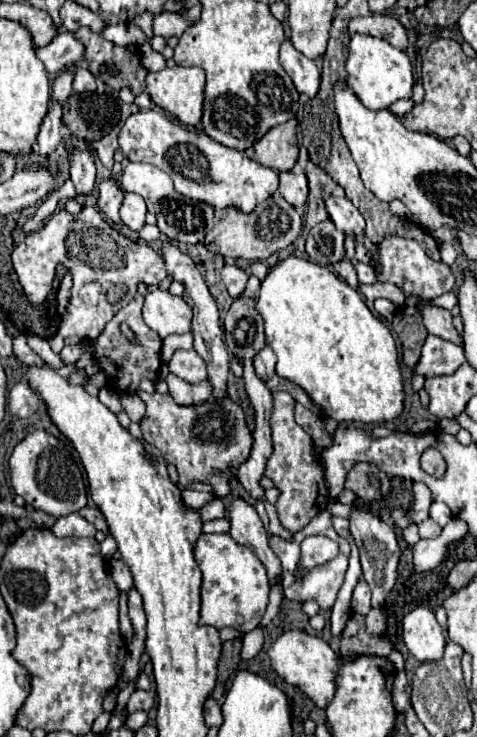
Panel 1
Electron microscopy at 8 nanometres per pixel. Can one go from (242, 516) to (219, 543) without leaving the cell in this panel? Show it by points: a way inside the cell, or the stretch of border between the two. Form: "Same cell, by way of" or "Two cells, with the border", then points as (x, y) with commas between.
Two cells, with the border (228, 532), (237, 544), (250, 548), (251, 552), (254, 552), (257, 558), (263, 562), (264, 567), (267, 569), (270, 583)

